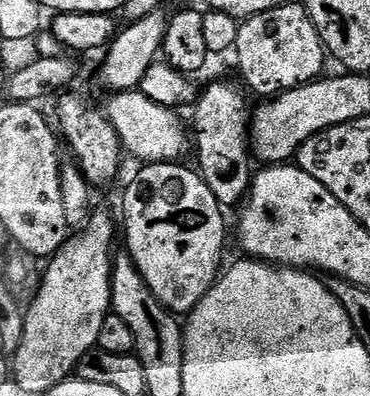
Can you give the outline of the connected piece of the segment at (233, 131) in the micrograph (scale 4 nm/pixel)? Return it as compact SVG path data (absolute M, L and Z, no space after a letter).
M214 82L206 91L202 90L193 103L194 110L194 146L198 149L196 169L202 179L212 188L212 196L216 196L223 207L237 207L245 199L252 181L251 153L248 151L248 110L246 114L246 98L230 82Z

